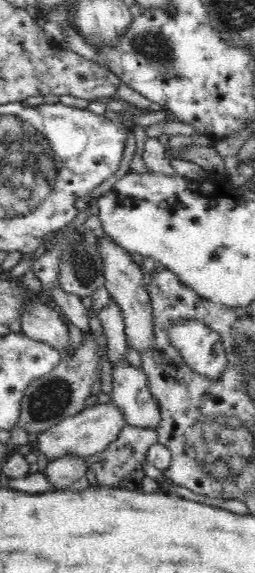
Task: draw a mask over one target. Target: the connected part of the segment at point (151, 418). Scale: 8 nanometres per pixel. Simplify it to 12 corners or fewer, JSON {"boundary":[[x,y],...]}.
{"boundary":[[124,356],[112,365],[112,399],[124,422],[159,422],[148,374]]}

